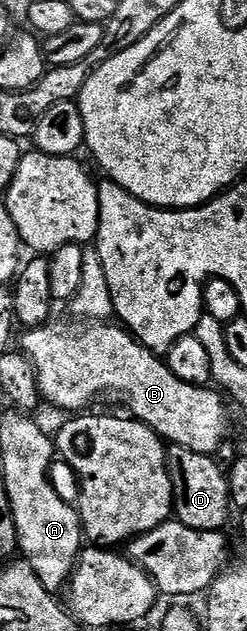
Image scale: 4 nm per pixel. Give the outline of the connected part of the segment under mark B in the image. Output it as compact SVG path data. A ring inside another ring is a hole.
M103 320L83 324L72 334L48 328L26 331L21 350L35 365L42 401L59 410L83 412L102 394L124 394L132 410L128 411L160 438L198 454L214 455L231 430L224 395L206 385L183 382L160 355L146 350L130 330L119 324L107 325L111 324Z

